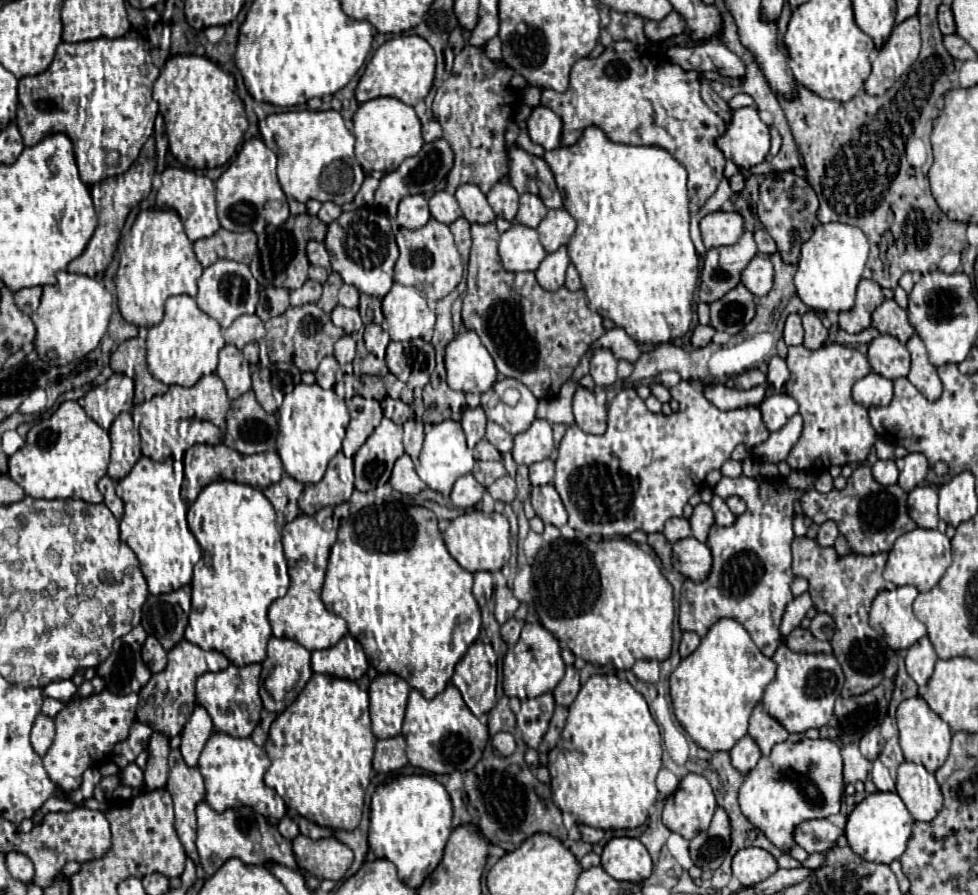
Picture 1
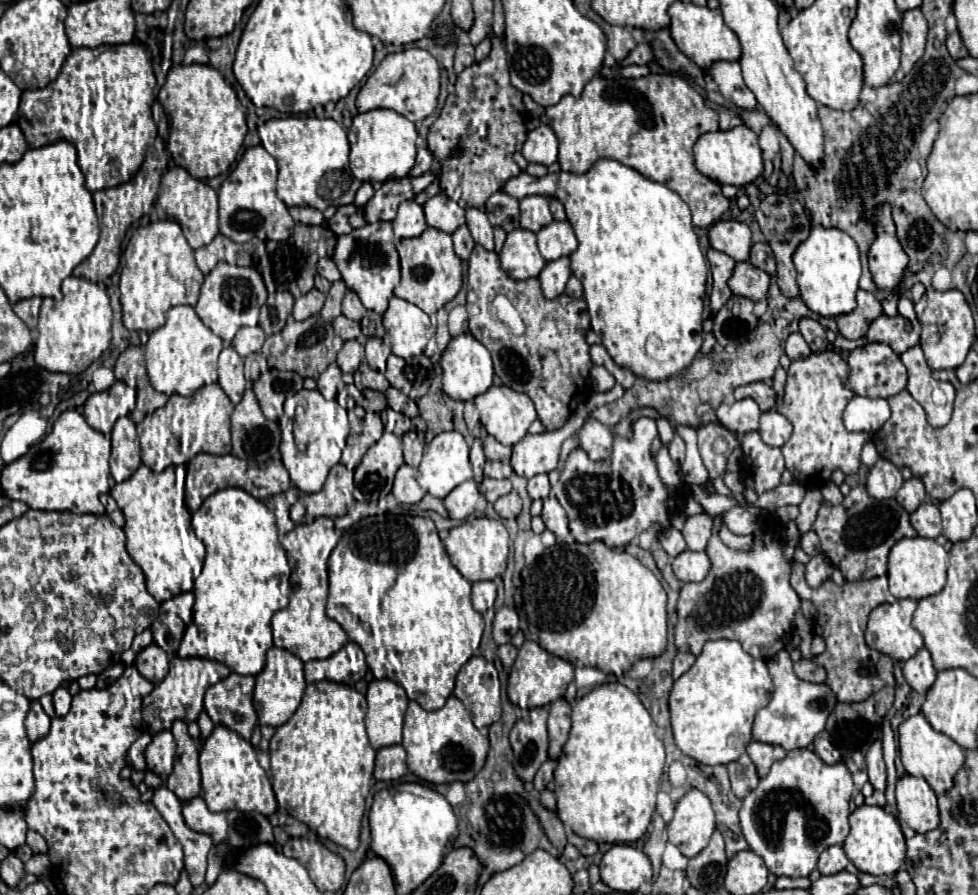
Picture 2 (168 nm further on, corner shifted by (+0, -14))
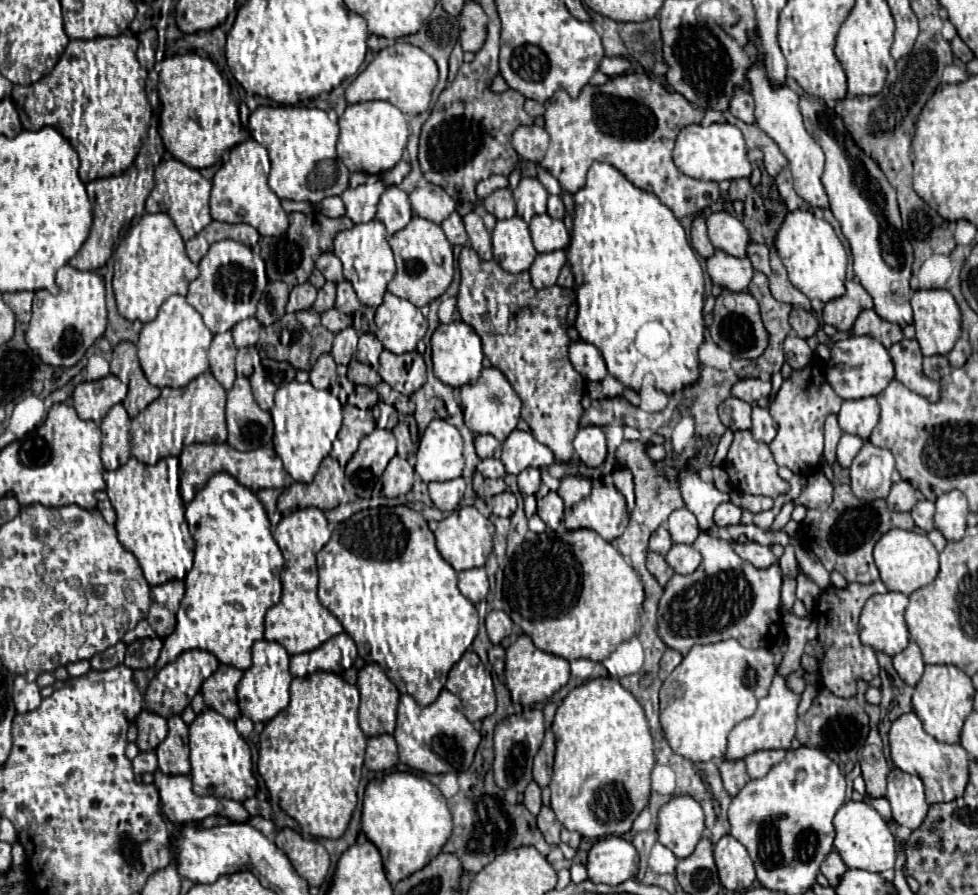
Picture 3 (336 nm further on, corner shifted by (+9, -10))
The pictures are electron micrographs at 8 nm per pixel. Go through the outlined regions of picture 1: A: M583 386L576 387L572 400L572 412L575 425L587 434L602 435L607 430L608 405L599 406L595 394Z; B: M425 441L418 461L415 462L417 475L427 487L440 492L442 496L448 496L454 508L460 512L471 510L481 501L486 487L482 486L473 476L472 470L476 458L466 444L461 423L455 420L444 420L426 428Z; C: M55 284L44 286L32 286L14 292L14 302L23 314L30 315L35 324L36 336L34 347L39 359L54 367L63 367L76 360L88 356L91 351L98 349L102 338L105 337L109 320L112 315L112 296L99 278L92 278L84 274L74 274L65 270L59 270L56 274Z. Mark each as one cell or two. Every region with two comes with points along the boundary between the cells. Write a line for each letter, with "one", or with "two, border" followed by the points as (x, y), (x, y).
A: one
B: two, border (471, 473), (463, 473), (454, 482), (449, 496)
C: two, border (42, 286), (38, 305), (30, 315)

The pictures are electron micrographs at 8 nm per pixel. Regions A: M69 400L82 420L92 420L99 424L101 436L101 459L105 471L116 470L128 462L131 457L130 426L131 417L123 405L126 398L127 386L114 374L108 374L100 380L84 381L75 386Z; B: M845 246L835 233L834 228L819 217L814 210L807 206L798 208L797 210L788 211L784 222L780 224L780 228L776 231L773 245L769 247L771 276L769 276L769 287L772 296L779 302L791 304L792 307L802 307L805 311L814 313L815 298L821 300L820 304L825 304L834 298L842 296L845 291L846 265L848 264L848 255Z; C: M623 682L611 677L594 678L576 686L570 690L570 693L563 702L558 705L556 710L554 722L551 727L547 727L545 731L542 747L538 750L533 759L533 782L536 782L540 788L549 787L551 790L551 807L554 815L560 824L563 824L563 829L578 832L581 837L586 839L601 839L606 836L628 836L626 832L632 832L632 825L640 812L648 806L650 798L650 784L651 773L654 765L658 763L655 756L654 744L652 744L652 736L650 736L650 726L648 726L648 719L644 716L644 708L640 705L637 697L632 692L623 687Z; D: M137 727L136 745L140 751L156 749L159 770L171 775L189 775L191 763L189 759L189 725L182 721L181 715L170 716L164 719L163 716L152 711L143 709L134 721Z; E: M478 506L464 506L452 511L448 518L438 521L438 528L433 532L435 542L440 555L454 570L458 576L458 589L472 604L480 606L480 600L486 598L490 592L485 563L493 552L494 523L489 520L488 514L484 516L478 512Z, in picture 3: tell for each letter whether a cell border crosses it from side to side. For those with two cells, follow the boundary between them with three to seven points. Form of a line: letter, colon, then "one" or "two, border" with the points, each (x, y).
A: two, border (122, 403), (116, 403), (103, 416), (99, 425)
B: two, border (774, 244), (774, 249), (786, 269), (788, 279), (812, 303)
C: two, border (551, 727), (550, 731), (554, 739), (554, 752), (549, 786)
D: two, border (167, 719), (167, 733), (154, 748)
E: two, border (484, 567), (470, 567), (462, 569), (457, 573)

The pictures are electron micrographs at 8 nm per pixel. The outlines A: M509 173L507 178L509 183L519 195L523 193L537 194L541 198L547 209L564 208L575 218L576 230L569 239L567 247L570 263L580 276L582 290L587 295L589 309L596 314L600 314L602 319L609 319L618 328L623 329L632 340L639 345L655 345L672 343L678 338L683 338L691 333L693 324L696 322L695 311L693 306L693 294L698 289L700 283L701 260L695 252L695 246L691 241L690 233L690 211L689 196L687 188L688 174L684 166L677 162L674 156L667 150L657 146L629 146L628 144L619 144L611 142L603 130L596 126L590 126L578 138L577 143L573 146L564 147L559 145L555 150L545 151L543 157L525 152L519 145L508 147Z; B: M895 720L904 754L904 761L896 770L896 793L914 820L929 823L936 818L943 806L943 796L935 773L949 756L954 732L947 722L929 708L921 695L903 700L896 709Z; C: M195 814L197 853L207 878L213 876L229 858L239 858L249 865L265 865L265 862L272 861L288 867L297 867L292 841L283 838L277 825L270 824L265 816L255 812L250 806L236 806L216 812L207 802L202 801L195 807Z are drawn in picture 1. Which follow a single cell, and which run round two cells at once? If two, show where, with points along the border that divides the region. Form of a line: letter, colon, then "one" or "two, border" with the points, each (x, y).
A: two, border (541, 157), (553, 176), (564, 206)
B: two, border (904, 761), (921, 763), (934, 773)
C: one

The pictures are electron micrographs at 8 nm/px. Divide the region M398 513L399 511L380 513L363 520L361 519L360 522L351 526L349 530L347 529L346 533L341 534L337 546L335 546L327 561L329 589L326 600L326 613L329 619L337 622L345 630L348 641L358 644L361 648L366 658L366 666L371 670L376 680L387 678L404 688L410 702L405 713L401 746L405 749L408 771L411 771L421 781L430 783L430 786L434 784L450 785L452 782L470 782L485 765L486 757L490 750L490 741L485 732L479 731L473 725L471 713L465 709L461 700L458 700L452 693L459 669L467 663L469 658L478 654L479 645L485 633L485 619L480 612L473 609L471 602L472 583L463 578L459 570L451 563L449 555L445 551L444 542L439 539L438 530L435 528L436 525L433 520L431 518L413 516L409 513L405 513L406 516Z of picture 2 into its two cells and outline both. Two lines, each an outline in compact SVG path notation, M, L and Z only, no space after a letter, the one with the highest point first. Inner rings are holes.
M399 511L391 513L380 513L369 518L361 519L354 526L351 526L346 533L341 534L337 546L331 552L328 558L328 597L326 600L326 613L329 619L337 622L347 633L348 641L358 644L366 658L366 666L371 670L376 680L387 678L393 680L404 688L409 701L418 702L424 710L439 710L452 696L455 688L455 681L459 669L467 663L469 658L478 654L478 649L483 634L485 633L485 619L480 612L473 609L471 602L472 583L463 578L459 570L453 566L447 551L445 551L444 542L439 539L438 530L431 518L422 518L413 516L409 513L398 514Z
M455 695L449 696L447 702L439 710L424 710L418 702L410 701L404 718L401 746L405 749L406 764L408 771L411 771L421 781L426 781L432 785L448 784L452 782L470 782L475 775L482 770L486 757L490 750L488 735L479 731L475 725L471 713Z

